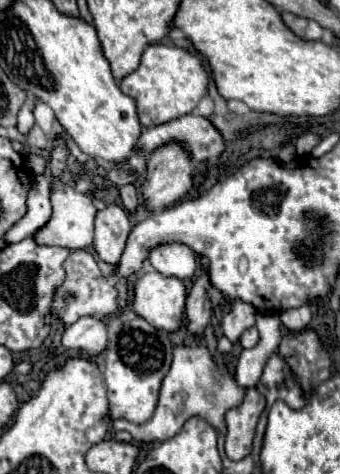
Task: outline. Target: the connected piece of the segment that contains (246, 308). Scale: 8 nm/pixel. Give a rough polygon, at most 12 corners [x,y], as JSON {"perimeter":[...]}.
{"perimeter":[[241,300],[223,318],[223,334],[237,342],[255,326],[257,310]]}

